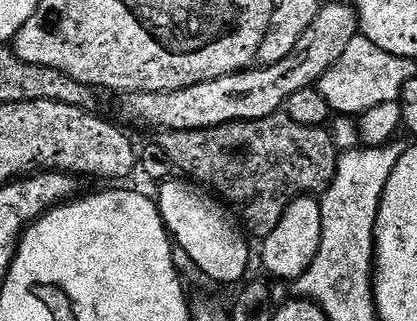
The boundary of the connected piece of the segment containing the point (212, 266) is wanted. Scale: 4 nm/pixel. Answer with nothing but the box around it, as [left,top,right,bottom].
[158,179,254,285]

